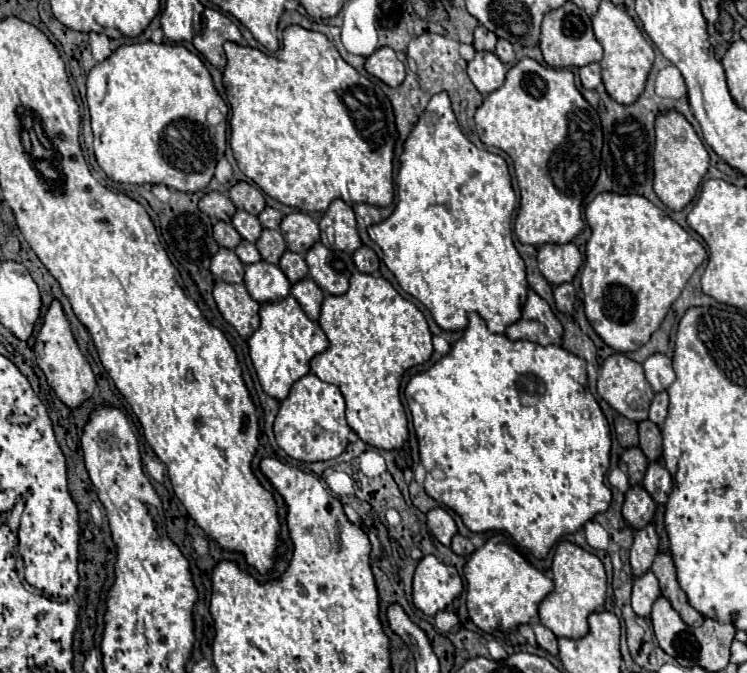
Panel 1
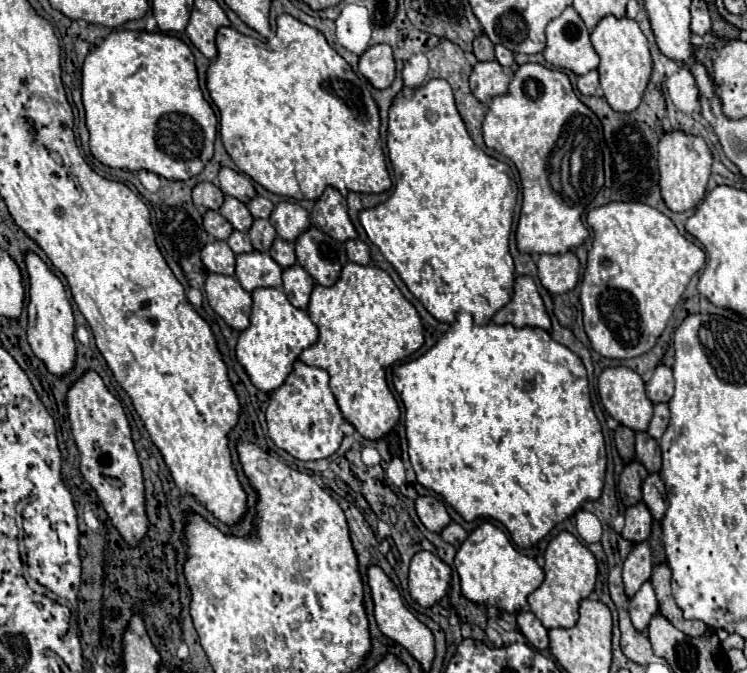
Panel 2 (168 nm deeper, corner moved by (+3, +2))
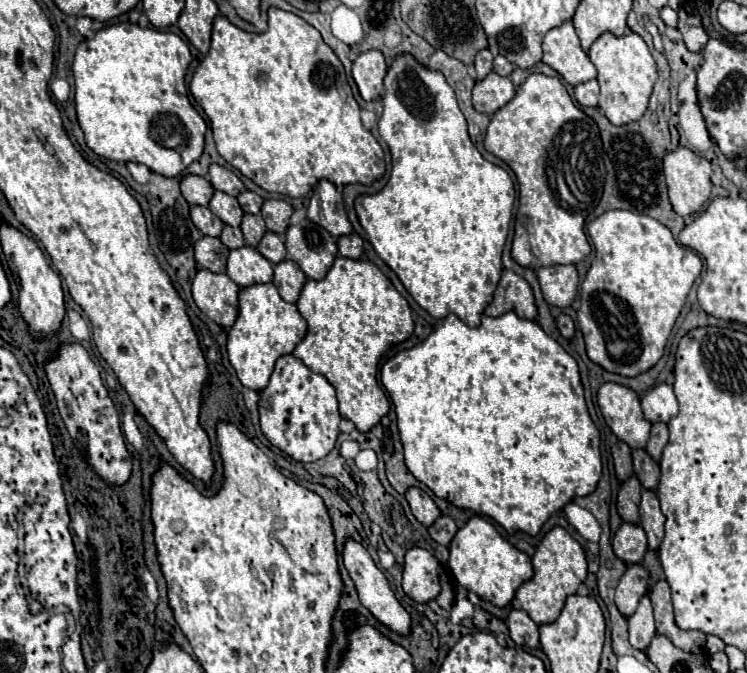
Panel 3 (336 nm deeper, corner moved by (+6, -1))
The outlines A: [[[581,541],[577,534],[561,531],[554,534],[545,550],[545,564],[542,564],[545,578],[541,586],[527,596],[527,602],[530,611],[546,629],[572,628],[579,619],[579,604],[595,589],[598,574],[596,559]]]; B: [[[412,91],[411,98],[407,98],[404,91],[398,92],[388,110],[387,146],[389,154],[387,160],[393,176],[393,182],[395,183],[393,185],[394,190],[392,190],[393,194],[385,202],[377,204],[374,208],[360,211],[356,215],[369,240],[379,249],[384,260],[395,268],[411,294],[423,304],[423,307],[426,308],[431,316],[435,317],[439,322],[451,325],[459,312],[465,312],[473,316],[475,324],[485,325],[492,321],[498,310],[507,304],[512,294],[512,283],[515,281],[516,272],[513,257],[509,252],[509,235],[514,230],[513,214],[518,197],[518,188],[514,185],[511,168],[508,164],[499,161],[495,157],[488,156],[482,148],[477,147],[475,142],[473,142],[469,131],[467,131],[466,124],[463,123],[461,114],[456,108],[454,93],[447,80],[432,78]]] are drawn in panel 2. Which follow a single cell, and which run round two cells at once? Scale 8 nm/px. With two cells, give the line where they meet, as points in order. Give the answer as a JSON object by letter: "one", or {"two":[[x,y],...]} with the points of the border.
{"A":"one","B":"one"}

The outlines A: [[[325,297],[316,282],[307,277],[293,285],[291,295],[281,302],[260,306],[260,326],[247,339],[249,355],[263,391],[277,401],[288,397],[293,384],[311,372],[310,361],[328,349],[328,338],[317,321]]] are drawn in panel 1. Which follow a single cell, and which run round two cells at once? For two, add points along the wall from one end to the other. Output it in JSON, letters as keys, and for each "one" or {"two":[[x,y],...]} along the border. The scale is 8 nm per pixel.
{"A":{"two":[[290,295],[296,300],[301,309],[311,319],[316,321]]}}

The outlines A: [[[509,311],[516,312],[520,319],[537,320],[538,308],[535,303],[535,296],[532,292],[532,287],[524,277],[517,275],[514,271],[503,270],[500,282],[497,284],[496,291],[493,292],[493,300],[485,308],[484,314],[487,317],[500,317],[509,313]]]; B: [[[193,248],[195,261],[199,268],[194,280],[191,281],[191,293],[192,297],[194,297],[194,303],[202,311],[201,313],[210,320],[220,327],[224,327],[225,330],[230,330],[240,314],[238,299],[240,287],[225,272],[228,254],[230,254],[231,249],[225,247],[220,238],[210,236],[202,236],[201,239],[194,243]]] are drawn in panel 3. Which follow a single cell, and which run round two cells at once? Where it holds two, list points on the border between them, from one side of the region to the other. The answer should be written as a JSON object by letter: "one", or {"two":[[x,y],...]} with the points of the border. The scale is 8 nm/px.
{"A":"one","B":{"two":[[199,268],[207,268],[213,272],[224,272]]}}

